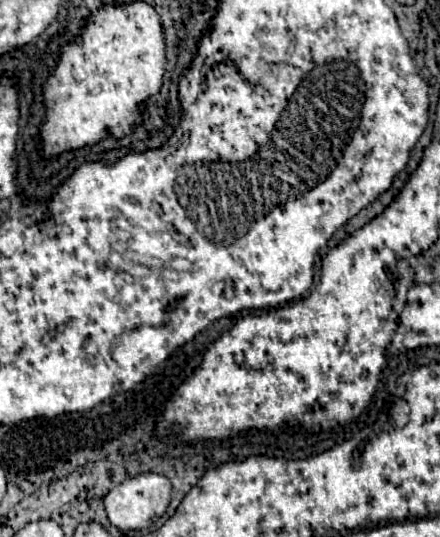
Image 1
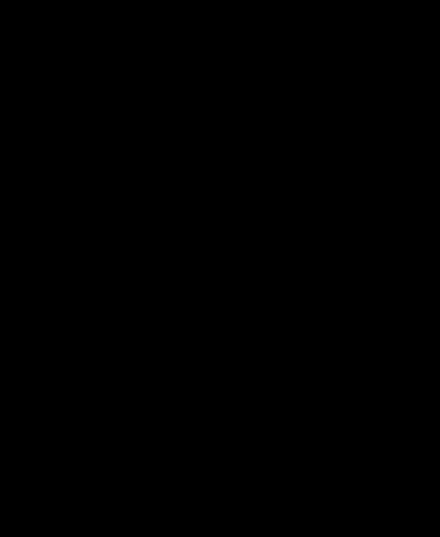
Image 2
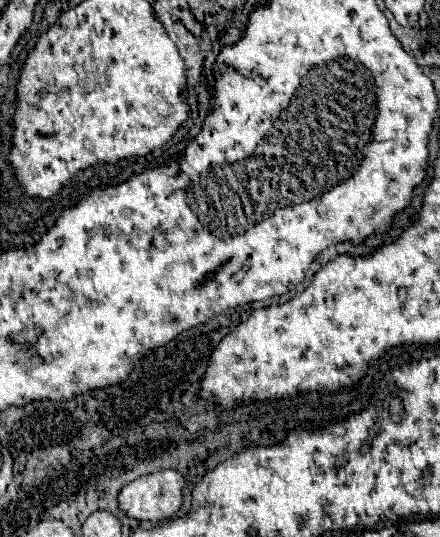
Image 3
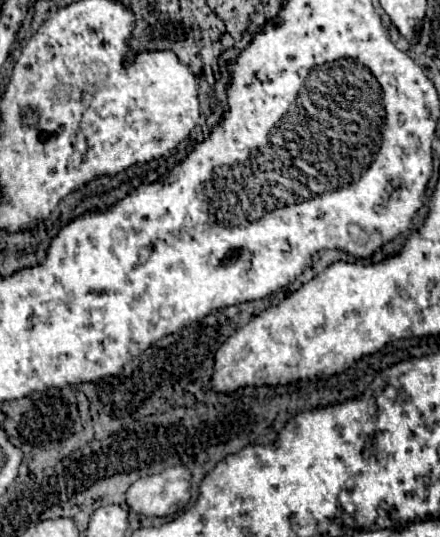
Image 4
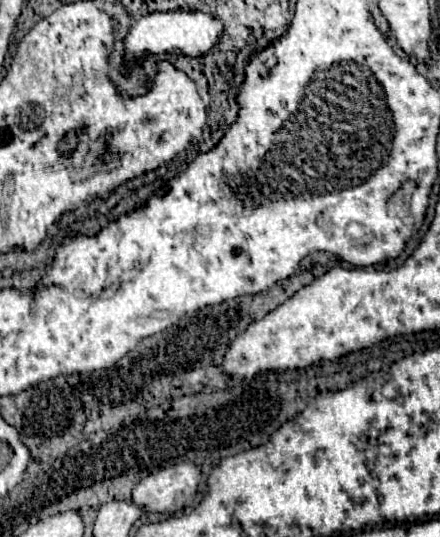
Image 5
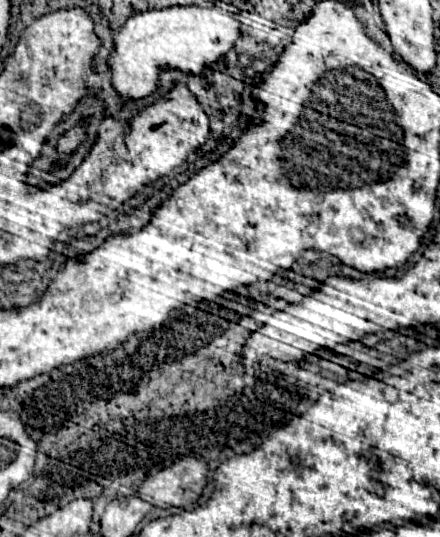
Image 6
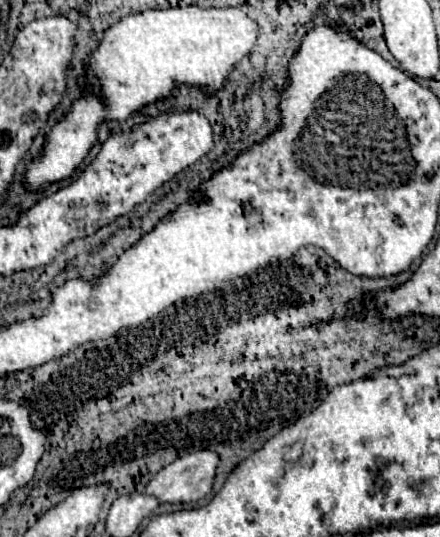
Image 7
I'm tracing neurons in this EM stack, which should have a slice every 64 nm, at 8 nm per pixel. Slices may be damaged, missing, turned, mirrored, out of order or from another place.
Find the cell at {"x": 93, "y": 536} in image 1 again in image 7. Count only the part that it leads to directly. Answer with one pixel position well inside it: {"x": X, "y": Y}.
{"x": 127, "y": 513}

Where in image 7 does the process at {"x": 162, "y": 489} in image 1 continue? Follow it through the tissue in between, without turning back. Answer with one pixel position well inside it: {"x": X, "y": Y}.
{"x": 188, "y": 480}

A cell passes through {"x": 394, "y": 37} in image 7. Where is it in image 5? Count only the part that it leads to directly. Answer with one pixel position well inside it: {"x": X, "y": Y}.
{"x": 402, "y": 0}

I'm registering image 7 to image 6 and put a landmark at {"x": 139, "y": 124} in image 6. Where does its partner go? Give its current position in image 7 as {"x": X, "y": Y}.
{"x": 139, "y": 124}

